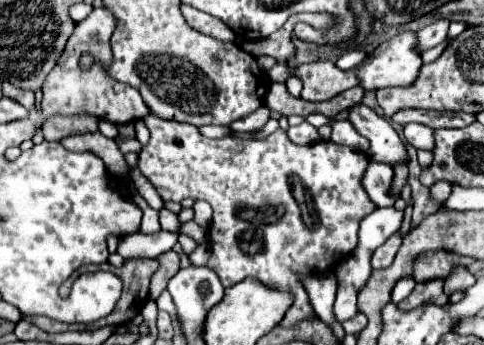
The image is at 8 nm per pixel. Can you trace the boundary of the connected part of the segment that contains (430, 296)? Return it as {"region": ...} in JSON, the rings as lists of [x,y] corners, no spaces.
{"region":[[[433,279],[433,281],[425,281],[425,283],[417,283],[413,293],[403,299],[397,307],[401,311],[409,311],[415,307],[421,307],[425,303],[433,303],[433,305],[445,305],[449,301],[449,297],[443,293],[443,281],[441,279]]]}

